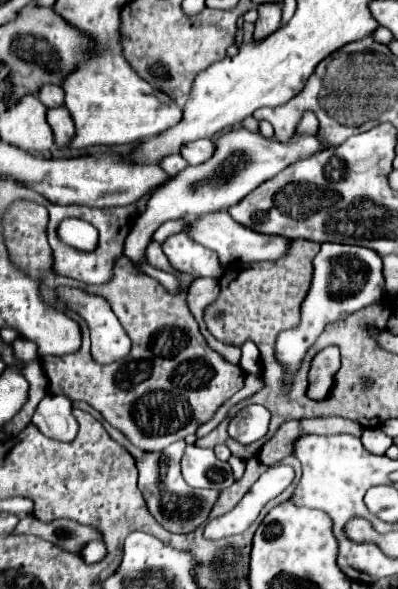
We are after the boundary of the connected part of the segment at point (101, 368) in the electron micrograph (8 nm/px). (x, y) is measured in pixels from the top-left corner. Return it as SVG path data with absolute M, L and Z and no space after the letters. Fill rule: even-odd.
M121 257L117 269L113 269L113 279L101 287L87 287L87 291L109 301L133 343L131 353L109 365L97 365L89 353L41 357L41 369L49 381L49 393L89 403L107 423L119 429L143 451L163 451L171 443L195 433L199 425L213 417L223 401L243 387L245 379L241 367L227 363L207 345L189 311L187 293L197 277L181 273L177 279L179 289L177 293L171 293L157 279L137 271L129 259ZM185 361L185 371L179 373L179 367L183 367L181 363Z

